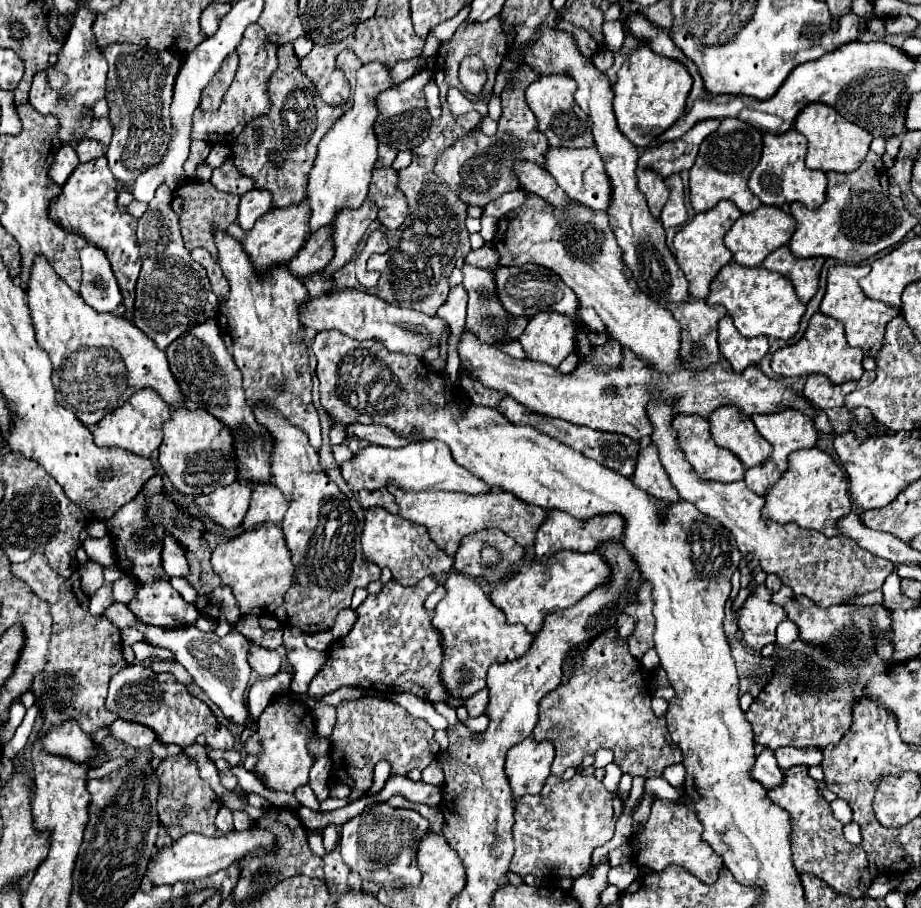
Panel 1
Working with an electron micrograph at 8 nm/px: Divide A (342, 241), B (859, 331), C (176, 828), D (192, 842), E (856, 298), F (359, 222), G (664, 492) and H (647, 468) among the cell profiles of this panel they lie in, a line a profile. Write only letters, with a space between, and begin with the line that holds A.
A F
B E
C
D
G H

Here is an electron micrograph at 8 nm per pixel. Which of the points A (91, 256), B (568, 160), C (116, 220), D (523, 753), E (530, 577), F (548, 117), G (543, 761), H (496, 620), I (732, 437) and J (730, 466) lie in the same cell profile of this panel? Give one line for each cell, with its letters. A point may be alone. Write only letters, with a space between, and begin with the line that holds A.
A
B
C
D G
E
F
H
I
J

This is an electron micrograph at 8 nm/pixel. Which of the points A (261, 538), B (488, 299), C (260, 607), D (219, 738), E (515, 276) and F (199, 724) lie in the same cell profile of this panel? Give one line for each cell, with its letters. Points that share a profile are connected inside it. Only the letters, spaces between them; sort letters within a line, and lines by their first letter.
A C
B
D F
E

